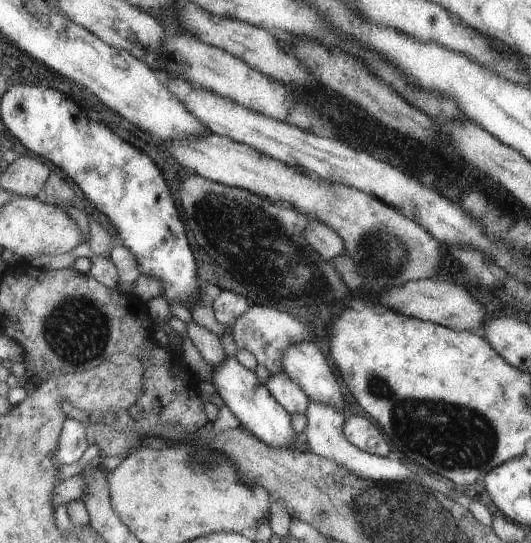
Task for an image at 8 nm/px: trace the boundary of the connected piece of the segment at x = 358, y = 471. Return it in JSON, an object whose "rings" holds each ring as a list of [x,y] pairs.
{"rings":[[[308,399],[304,411],[306,425],[301,433],[312,454],[333,460],[336,464],[347,468],[347,471],[356,476],[361,476],[363,479],[375,480],[376,482],[413,481],[413,483],[417,483],[417,477],[407,467],[403,467],[401,461],[391,461],[391,457],[374,456],[351,445],[342,430],[346,416],[344,412],[332,405]]]}

